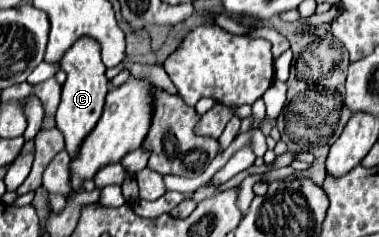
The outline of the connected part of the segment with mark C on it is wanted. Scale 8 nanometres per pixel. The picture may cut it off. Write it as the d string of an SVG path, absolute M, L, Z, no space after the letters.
M86 38L78 40L66 52L66 58L62 58L62 70L66 72L68 78L62 86L62 100L60 100L60 106L58 106L56 124L58 124L58 130L66 138L66 152L74 160L78 156L80 144L94 130L94 124L98 124L102 110L104 110L106 94L108 94L108 80L104 76L106 66L100 60L98 44L94 44L94 40L86 40Z

